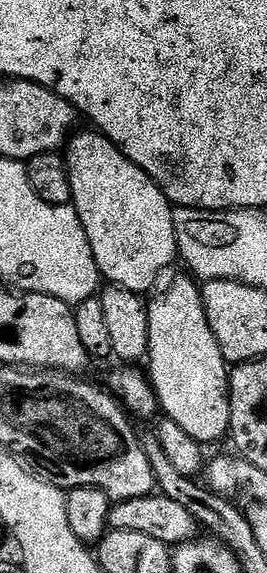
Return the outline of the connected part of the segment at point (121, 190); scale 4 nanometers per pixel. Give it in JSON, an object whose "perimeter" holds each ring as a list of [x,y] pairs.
{"perimeter":[[[89,129],[83,134],[75,133],[64,150],[72,184],[74,211],[80,216],[80,224],[84,224],[84,232],[88,236],[99,275],[107,283],[128,288],[143,296],[149,295],[149,290],[157,284],[162,270],[168,269],[174,258],[176,262],[179,257],[178,237],[174,227],[175,207],[164,196],[156,180],[144,172],[144,168],[132,164],[132,160],[128,160],[128,156],[124,156],[124,152],[120,152],[120,148],[116,148],[116,144],[112,144],[112,140],[105,138],[97,129]]]}

